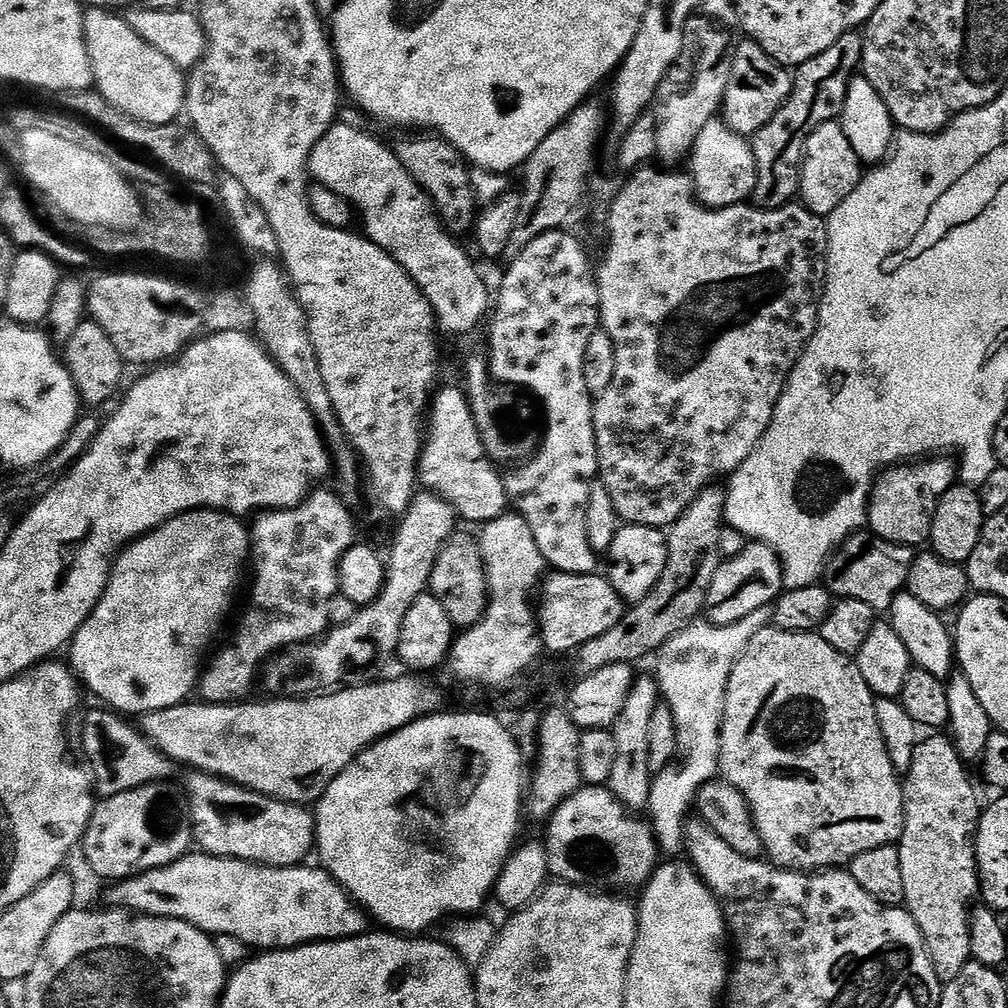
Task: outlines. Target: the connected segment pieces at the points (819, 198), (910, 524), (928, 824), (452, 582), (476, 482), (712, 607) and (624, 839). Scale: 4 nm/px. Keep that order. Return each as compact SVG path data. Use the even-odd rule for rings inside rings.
M839 119L830 122L822 122L818 130L814 130L806 138L804 147L804 164L800 168L799 203L803 204L814 214L828 218L836 213L838 206L846 202L854 194L854 190L860 187L862 179L862 165L858 154L854 154L854 146L850 144L850 138L846 138L846 130L840 125Z
M921 458L915 462L905 462L884 469L872 485L872 497L868 499L868 523L872 535L882 538L891 544L927 545L930 541L930 530L934 522L934 510L946 490L950 490L958 480L958 468L948 458Z
M947 735L929 736L932 736L929 740L921 739L917 743L910 770L902 780L904 829L898 847L902 858L902 883L906 889L903 907L912 915L922 934L936 976L947 982L958 978L958 974L962 974L962 966L972 960L968 913L972 911L980 891L980 875L976 869L976 826L980 822L982 803L976 797L976 788L968 777L969 769L958 754L956 745Z
M457 530L444 544L434 562L430 595L442 602L442 610L446 610L450 622L457 629L469 628L480 621L488 605L488 579L480 541L473 533L471 536L468 532Z
M459 387L442 388L433 395L426 416L426 439L420 451L418 480L427 491L450 502L461 521L483 526L509 511L504 476L482 446L467 395Z
M750 542L742 554L724 560L720 569L714 574L714 582L710 582L710 590L706 594L706 602L702 613L709 625L721 628L730 626L746 614L754 614L754 610L762 610L775 604L784 587L784 566L780 563L780 555L769 544Z
M582 786L577 792L570 794L546 821L548 829L542 835L544 849L548 852L549 873L557 881L579 884L586 889L593 887L592 880L597 880L600 883L597 885L604 890L643 889L658 867L658 849L651 823L647 819L635 820L632 816L635 815L616 799L612 789L607 786Z

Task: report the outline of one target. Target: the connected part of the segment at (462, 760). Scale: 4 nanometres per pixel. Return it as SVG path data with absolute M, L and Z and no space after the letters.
M445 710L437 711L430 716L423 716L421 720L415 720L413 724L406 725L405 728L400 728L397 732L392 732L388 736L384 736L379 740L377 744L372 744L368 747L361 756L357 756L356 761L350 766L346 766L346 770L342 770L338 775L328 783L328 787L324 789L324 796L314 808L314 815L316 818L316 847L315 851L320 852L319 863L322 865L325 872L337 880L341 886L347 890L349 896L364 909L365 913L373 921L376 920L381 929L394 932L397 934L424 934L427 928L435 929L437 925L441 923L445 918L451 916L470 916L481 911L480 908L487 900L493 895L496 887L496 879L499 878L500 872L504 869L504 864L508 861L509 856L514 851L514 845L517 843L516 831L520 828L520 812L522 816L522 793L526 788L526 768L524 772L524 764L526 764L525 757L521 756L519 746L514 742L512 735L508 733L508 729L505 728L503 719L497 718L496 720L492 716L487 716L484 712L444 712Z

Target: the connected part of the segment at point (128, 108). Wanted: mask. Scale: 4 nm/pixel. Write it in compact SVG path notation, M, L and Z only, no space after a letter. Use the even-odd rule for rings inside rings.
M107 8L87 9L84 14L84 41L92 63L95 91L99 92L102 98L106 98L106 102L122 110L125 116L133 116L144 124L162 126L177 123L181 119L184 112L185 73L178 66L174 66L170 58L165 58L159 50L154 50L150 42L142 42L142 38L138 38L138 34L134 34L134 30L126 26L123 15Z

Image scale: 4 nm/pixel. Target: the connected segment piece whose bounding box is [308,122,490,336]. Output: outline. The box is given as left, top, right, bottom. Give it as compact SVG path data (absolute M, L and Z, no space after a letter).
M337 122L308 159L311 179L348 201L364 223L363 235L390 254L430 302L441 333L468 336L490 312L488 288L457 237L440 222L431 200L410 178L395 151L368 132Z

